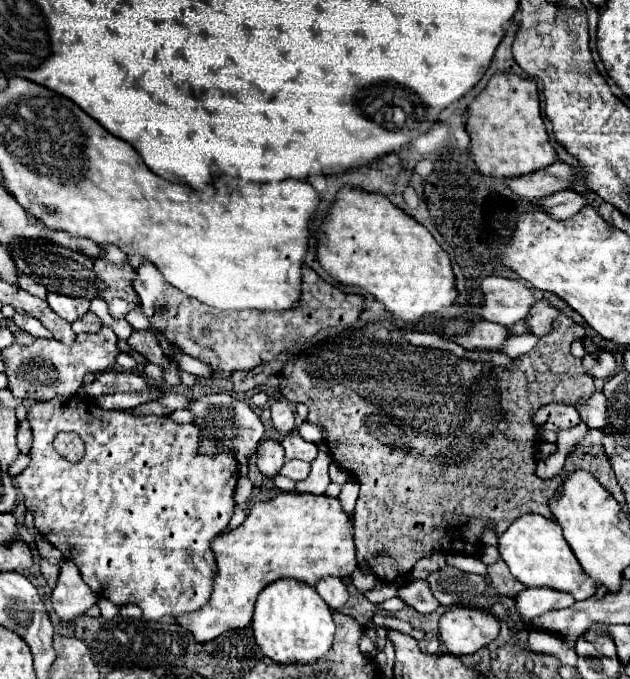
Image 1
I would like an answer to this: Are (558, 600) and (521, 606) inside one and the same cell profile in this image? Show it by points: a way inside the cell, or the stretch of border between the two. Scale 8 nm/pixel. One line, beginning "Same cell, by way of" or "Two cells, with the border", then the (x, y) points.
Same cell, by way of (540, 596)

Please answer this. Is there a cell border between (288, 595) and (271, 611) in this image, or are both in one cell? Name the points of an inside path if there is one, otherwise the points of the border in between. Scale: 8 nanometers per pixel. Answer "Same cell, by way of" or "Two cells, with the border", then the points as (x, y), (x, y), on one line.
Same cell, by way of (278, 604)

